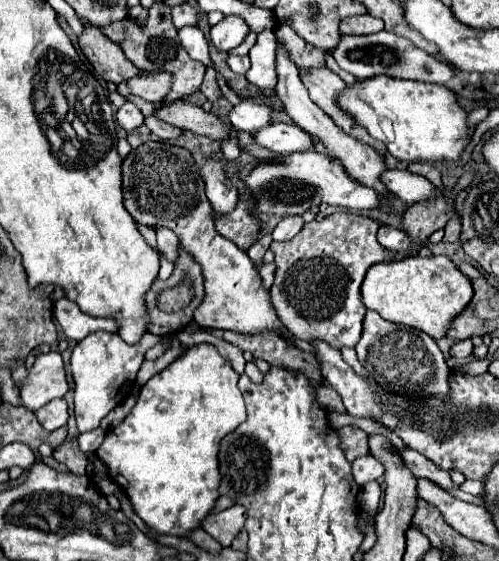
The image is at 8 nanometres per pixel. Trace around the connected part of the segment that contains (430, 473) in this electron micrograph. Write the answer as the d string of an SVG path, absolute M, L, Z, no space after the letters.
M406 448L406 450L400 450L398 454L402 456L404 464L410 468L410 472L412 472L418 480L420 480L420 478L426 478L426 480L438 484L438 486L444 488L444 490L456 490L456 488L458 488L458 486L452 484L448 472L440 470L434 462L430 462L428 458L424 458L422 454L418 454L416 450L408 450L408 448Z

